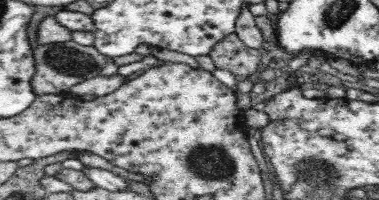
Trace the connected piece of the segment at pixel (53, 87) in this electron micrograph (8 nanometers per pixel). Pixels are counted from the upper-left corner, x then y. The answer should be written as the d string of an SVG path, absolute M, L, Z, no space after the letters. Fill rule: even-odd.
M73 41L46 45L39 44L38 47L33 49L35 73L30 81L33 93L37 95L67 94L69 89L78 83L100 76L106 58L95 47L83 47L83 45L78 45Z

